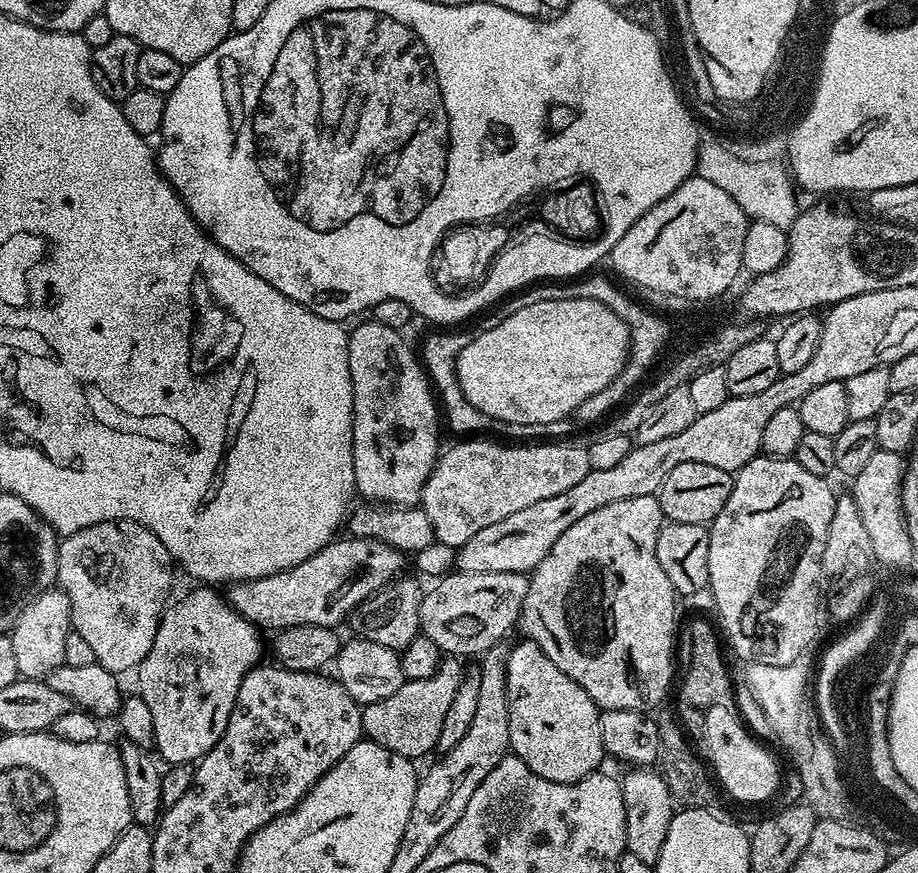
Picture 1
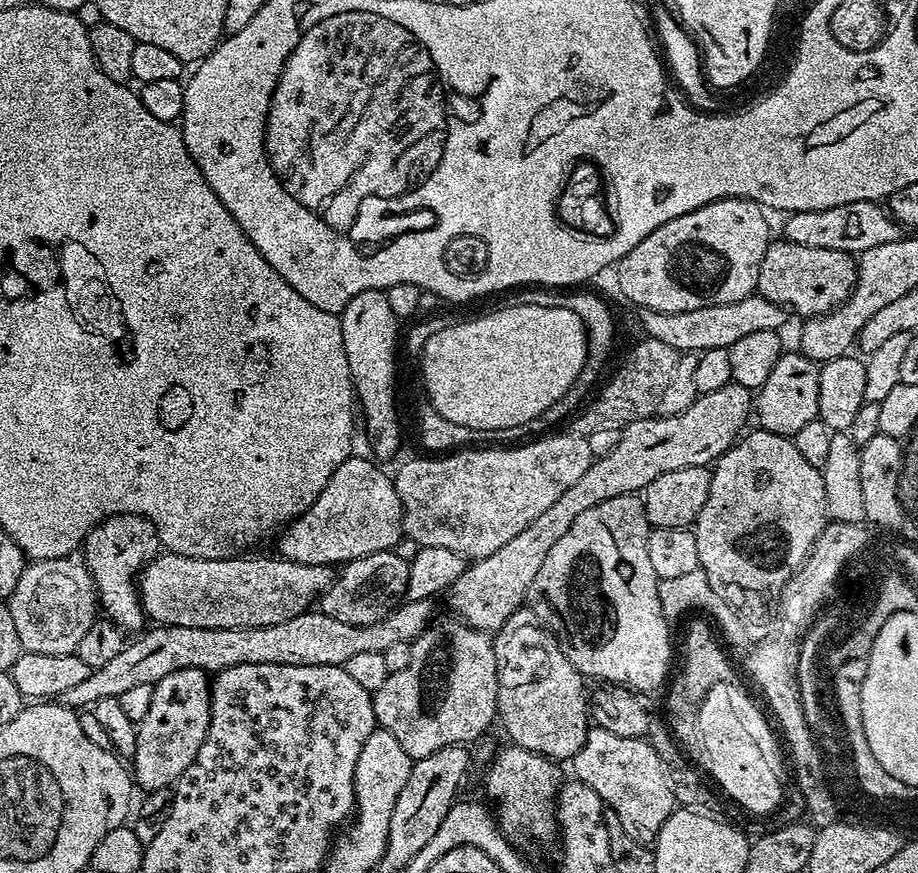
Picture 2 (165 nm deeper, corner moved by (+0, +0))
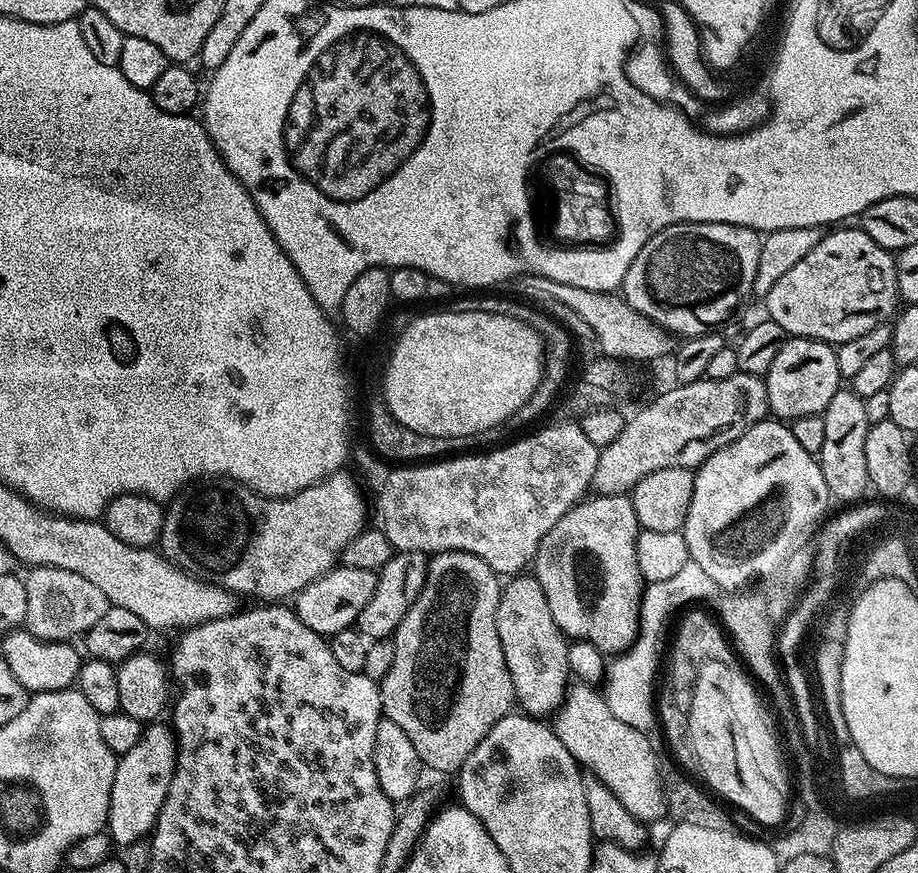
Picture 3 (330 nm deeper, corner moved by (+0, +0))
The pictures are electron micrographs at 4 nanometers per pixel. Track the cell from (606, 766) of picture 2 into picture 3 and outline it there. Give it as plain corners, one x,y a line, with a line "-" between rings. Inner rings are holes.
576,682
564,693
564,700
554,713
556,737
570,750
576,763
591,775
600,779
618,797
618,802
634,814
645,826
652,826
655,820
665,819
664,784
660,781
658,752
652,749
641,729
626,726
614,718
604,701
601,689
591,684

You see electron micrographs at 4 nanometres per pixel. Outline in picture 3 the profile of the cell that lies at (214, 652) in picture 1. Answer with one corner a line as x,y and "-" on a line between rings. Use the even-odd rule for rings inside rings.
152,722
147,725
131,750
119,757
114,770
114,786
110,790
110,810
106,831
112,838
113,845
123,846
144,840
156,826
160,807
164,805
166,794
170,790
170,778
176,769
176,734
164,722

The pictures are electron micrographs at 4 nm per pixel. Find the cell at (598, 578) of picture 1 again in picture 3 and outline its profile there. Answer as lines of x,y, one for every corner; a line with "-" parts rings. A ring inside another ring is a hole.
593,495
591,498
585,498
579,504
572,507
542,538
542,542
536,551
534,575
537,582
542,586
542,594
546,594
546,602
550,606
550,614
554,614
554,622
558,622
558,626
563,630
565,637
571,638
572,640
585,640
586,642
590,642
594,646
598,646
600,651
605,654
619,654
635,642
636,631
640,629
640,600
644,596
644,589
646,587
644,580
640,577
638,554
636,553
636,539
641,530
638,518
634,514
634,506
627,495

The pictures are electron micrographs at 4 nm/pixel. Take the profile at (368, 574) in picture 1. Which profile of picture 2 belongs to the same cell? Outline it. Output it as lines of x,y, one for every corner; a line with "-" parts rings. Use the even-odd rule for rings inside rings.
165,551
163,554
157,555
155,560
149,562
144,568
144,571
140,573
138,577
138,591
140,594
140,605
144,607
144,615
149,621
155,622
157,625
169,624
170,626
190,626
191,628
253,628
254,626
274,626
278,622
286,622
286,618
298,618
298,614
309,611
319,601
320,597
324,595
326,589
331,586
334,579
334,572
331,567
328,566
306,566
305,564
298,564
296,562
290,562
283,558
275,558
276,560
271,560
270,557
264,556
259,560
256,556
248,556
237,554
235,556
230,556
222,560
207,560
206,558
190,558
189,556
179,556
173,552

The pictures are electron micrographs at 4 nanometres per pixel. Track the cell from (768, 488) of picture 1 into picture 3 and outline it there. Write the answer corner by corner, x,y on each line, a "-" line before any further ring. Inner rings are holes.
765,418
750,426
738,439
710,454
695,469
695,474
694,498
690,498
690,510
682,529
688,555
714,578
716,585
724,587
725,584
724,588
728,590
769,570
779,569
795,548
803,548
809,543
808,539
813,539
825,519
824,511
830,505
819,459
802,450
791,427
775,418

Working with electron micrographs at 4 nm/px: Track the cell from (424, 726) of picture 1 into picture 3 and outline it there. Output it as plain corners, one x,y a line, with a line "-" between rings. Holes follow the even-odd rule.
437,552
427,561
424,573
424,589
418,594
418,598
410,606
410,610
402,618
402,622
396,627
391,637
394,646
394,663
390,665
390,674
386,674
380,685
380,711
383,719
395,722
410,738
415,752
418,754
421,765
425,769
433,768
436,772
459,773
462,762
470,758
474,746
486,738
490,729
506,715
513,711
516,691
510,678
510,670
506,670
506,658
502,654
502,642
498,642
498,626
496,615
498,614
498,602
500,601
500,589
502,587
501,577
493,568
486,566
480,556
469,552

